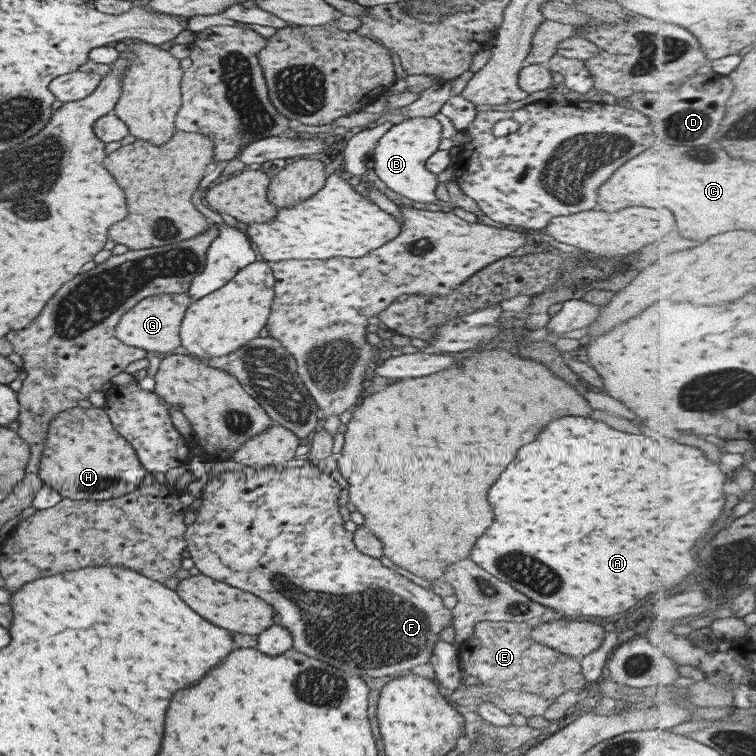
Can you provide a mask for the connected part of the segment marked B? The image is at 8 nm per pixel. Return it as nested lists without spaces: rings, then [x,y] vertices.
[[[433,116],[411,117],[391,127],[378,139],[371,152],[374,160],[374,172],[379,180],[390,188],[408,198],[416,206],[433,209],[437,177],[425,169],[425,162],[433,152],[437,152],[441,140],[441,125]]]

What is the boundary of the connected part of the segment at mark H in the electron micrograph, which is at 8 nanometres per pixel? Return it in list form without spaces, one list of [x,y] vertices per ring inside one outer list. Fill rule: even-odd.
[[[102,407],[75,408],[56,415],[47,426],[39,462],[38,477],[43,484],[56,490],[62,498],[99,501],[117,498],[135,491],[148,470],[137,460],[133,447],[112,427]]]

